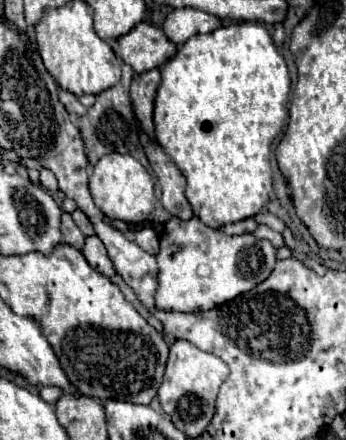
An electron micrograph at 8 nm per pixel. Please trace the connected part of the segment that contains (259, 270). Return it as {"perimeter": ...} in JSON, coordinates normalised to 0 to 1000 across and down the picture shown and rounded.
{"perimeter":[[[497,493],[462,539],[451,589],[462,607],[451,698],[532,711],[595,707],[723,661],[775,634],[803,593],[798,561],[775,543],[740,543],[728,530],[653,534],[584,511],[572,493],[543,502]]]}

